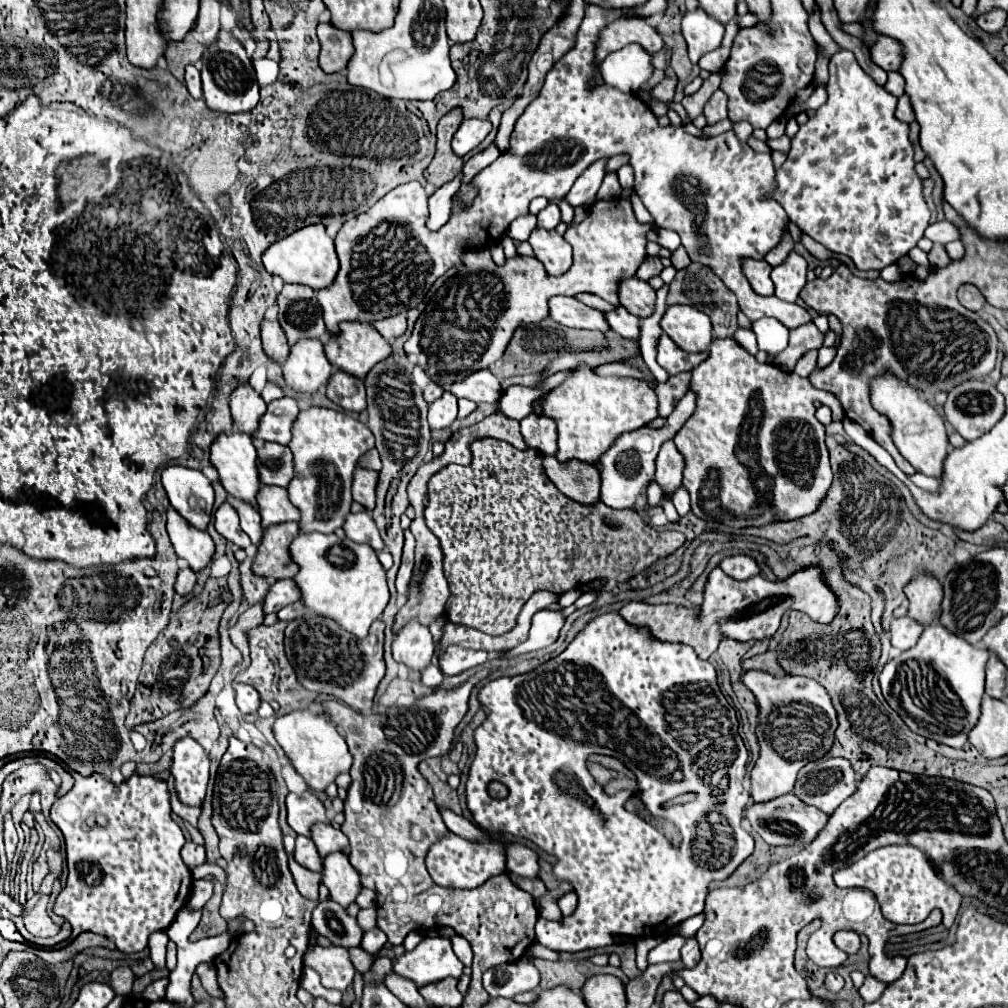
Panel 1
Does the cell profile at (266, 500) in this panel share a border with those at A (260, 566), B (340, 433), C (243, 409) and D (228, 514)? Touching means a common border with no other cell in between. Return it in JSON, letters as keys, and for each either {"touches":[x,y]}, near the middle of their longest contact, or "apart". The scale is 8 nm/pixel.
{"A":{"touches":[281,523]},"B":{"touches":[293,504]},"C":"apart","D":"apart"}

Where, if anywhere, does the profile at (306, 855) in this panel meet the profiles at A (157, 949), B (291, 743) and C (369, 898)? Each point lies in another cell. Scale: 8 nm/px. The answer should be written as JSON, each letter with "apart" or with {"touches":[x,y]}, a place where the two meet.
{"A":"apart","B":"apart","C":"apart"}

